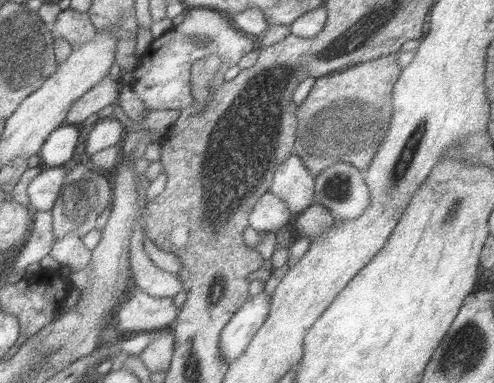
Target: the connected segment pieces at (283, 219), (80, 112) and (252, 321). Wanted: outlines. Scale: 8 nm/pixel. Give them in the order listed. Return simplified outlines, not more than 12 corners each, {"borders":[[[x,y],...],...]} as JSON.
{"borders":[[[265,192],[249,214],[249,230],[277,232],[291,212]],[[109,76],[85,92],[65,124],[81,126],[91,114],[117,104],[121,84]],[[259,292],[229,318],[219,336],[227,366],[243,354],[271,310]]]}

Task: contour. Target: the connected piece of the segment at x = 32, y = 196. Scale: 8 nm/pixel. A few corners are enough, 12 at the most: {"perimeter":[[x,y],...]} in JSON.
{"perimeter":[[69,166],[43,168],[29,186],[29,206],[53,208]]}

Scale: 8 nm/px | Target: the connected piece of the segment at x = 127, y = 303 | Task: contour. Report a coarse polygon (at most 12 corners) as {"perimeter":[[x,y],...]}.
{"perimeter":[[133,290],[113,314],[119,332],[169,330],[171,298]]}

